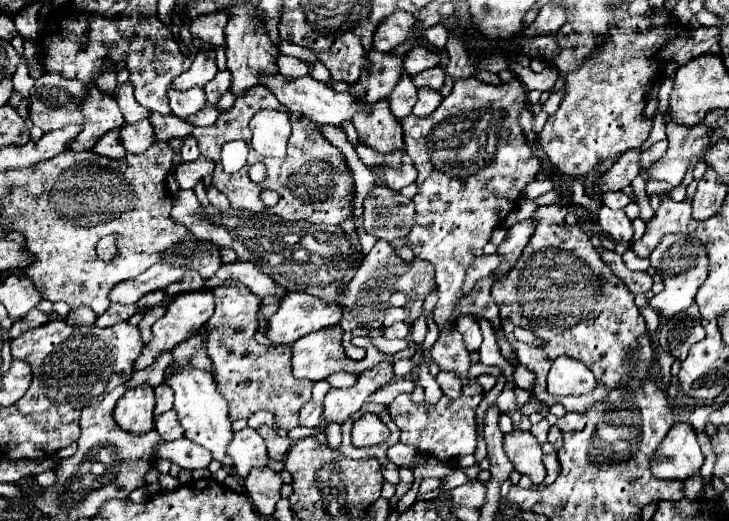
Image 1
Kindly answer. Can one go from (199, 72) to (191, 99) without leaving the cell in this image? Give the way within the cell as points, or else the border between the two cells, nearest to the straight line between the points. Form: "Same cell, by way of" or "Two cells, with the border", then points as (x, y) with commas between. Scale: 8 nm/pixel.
Two cells, with the border (172, 87), (175, 90), (178, 90), (179, 92), (184, 92), (185, 90), (190, 90), (196, 87), (204, 88)

